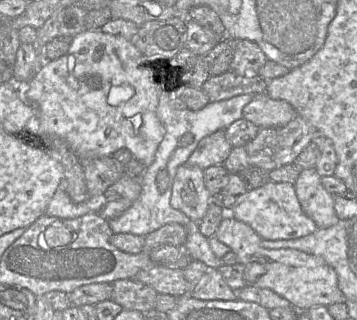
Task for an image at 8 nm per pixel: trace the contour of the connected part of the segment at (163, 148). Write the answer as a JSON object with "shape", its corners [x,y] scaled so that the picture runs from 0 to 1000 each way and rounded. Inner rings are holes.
{"shape":[[[471,250],[462,278],[448,272],[445,316],[437,341],[440,366],[462,400],[462,422],[445,450],[429,506],[412,522],[395,569],[398,597],[392,616],[339,672],[308,684],[305,706],[317,731],[364,728],[406,741],[423,725],[473,697],[510,703],[524,741],[510,769],[518,791],[538,813],[563,816],[580,831],[613,841],[625,822],[594,784],[585,747],[571,741],[555,713],[555,697],[538,691],[513,663],[482,650],[476,619],[482,606],[485,566],[496,528],[521,513],[529,491],[549,466],[557,441],[571,428],[611,409],[630,406],[653,381],[681,366],[681,338],[709,309],[706,294],[655,300],[636,313],[585,319],[571,338],[555,347],[529,341],[499,344],[476,325],[476,291],[487,259]]]}

